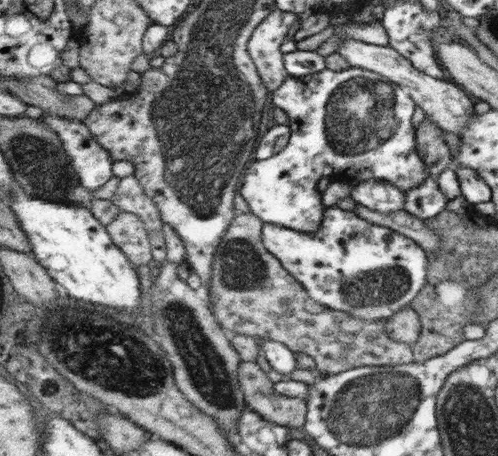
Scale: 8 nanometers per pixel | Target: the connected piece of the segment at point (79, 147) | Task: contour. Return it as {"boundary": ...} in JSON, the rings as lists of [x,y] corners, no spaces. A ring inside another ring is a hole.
{"boundary":[[[32,107],[32,112],[30,116],[36,116],[37,119],[47,122],[53,126],[53,130],[57,130],[65,142],[65,148],[69,150],[69,154],[73,156],[73,166],[75,170],[79,172],[81,176],[81,182],[83,185],[87,186],[90,190],[97,191],[101,189],[105,183],[109,183],[113,177],[115,177],[115,159],[111,155],[111,152],[105,148],[101,141],[97,140],[96,134],[92,132],[92,129],[81,121],[71,121],[71,119],[65,119],[65,117],[57,117],[57,115],[51,115],[47,113],[45,109],[40,109],[39,107]]]}

